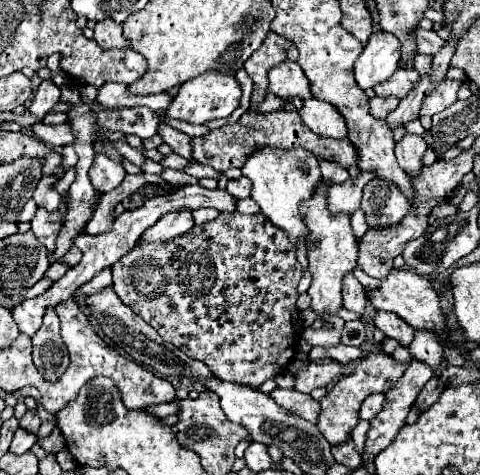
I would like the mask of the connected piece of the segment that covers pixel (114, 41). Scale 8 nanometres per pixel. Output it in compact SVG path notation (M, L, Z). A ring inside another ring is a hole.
M102 20L94 28L94 40L100 48L112 50L112 48L128 48L128 42L122 36L122 24L116 24L112 20Z

